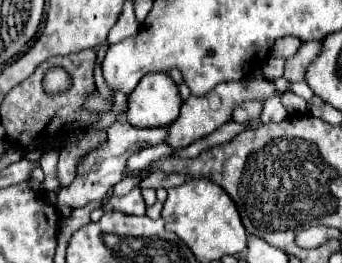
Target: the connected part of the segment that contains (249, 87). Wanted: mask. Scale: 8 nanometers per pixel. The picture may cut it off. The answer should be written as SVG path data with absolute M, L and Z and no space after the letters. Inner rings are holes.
M253 80L253 82L221 82L217 84L213 90L209 90L207 94L203 96L189 96L183 106L181 106L181 114L177 118L177 122L173 122L173 126L169 126L167 130L167 138L165 138L165 144L175 148L175 150L181 150L181 148L187 148L191 142L211 134L213 130L217 130L219 126L231 122L233 118L233 110L235 106L239 106L241 102L247 102L247 100L267 100L271 94L275 92L275 86L269 82L269 80Z

